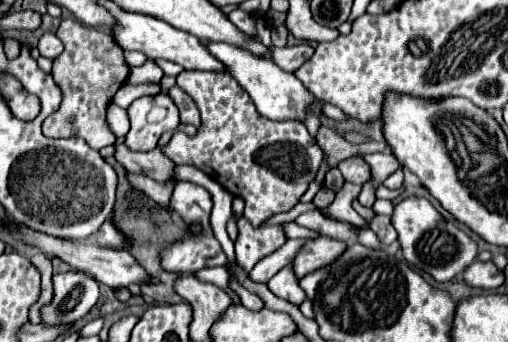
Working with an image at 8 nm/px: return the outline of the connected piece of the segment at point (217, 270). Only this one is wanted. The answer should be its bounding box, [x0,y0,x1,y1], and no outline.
[194,267,240,303]

